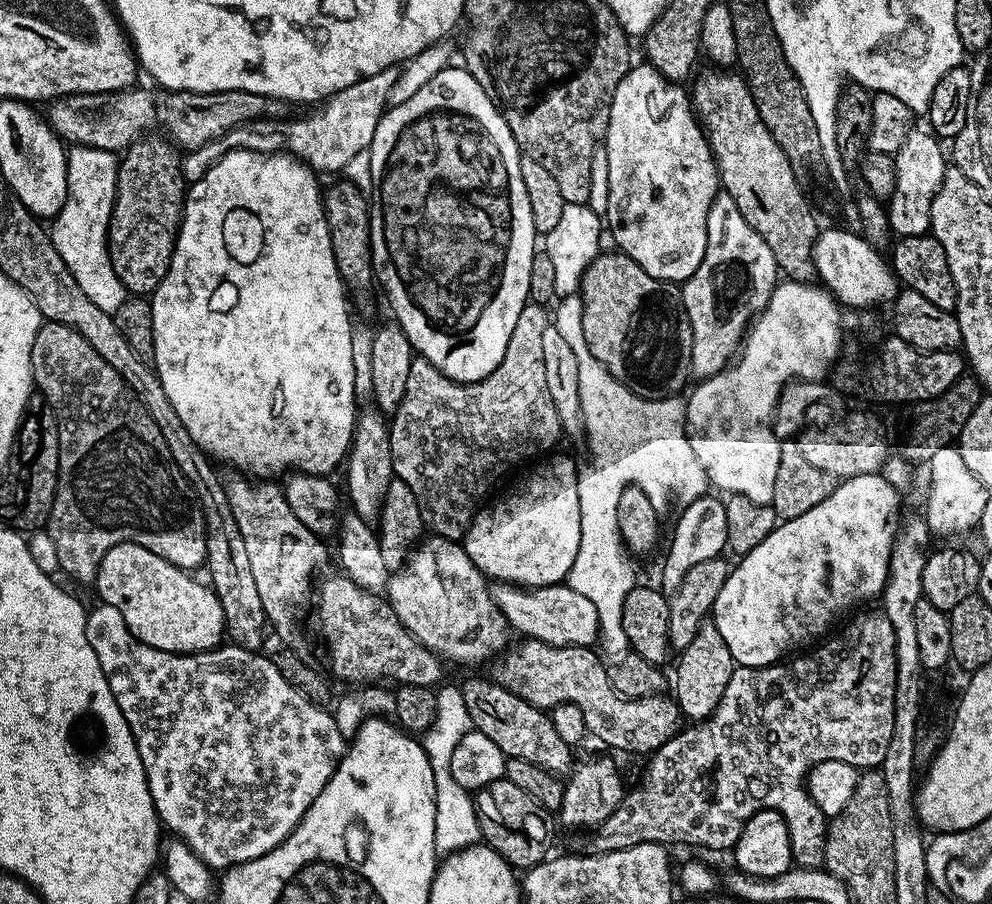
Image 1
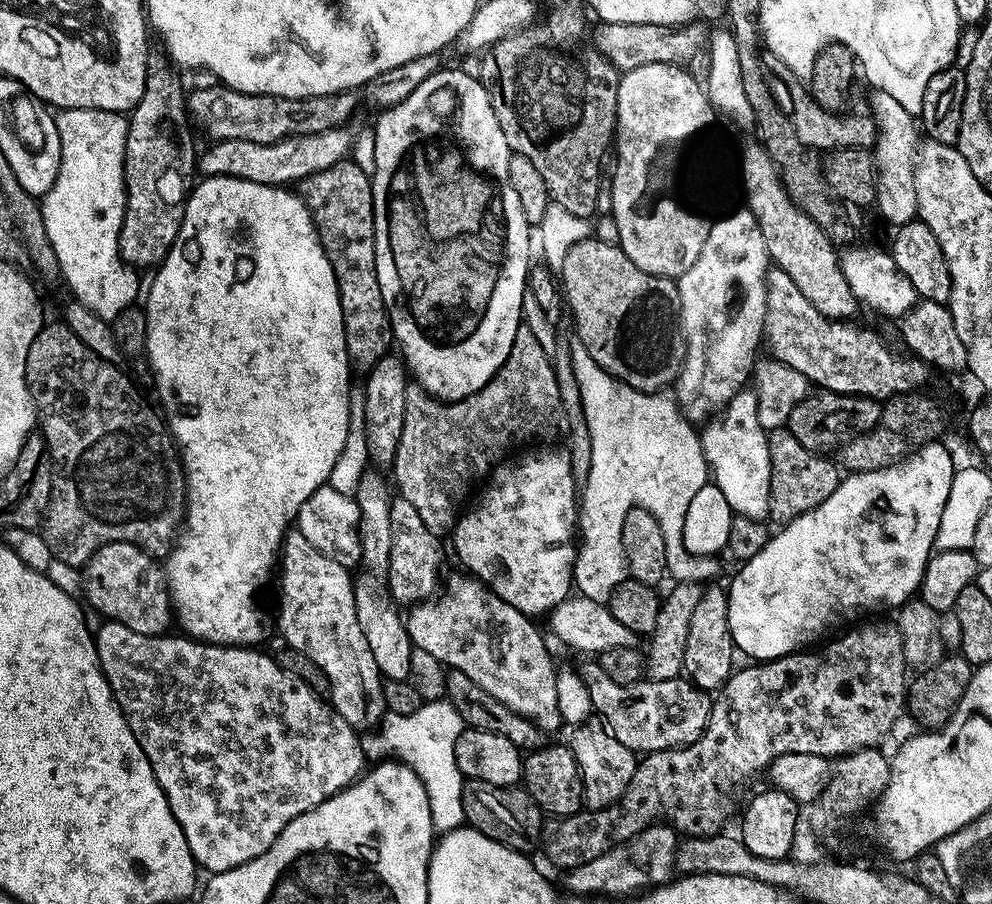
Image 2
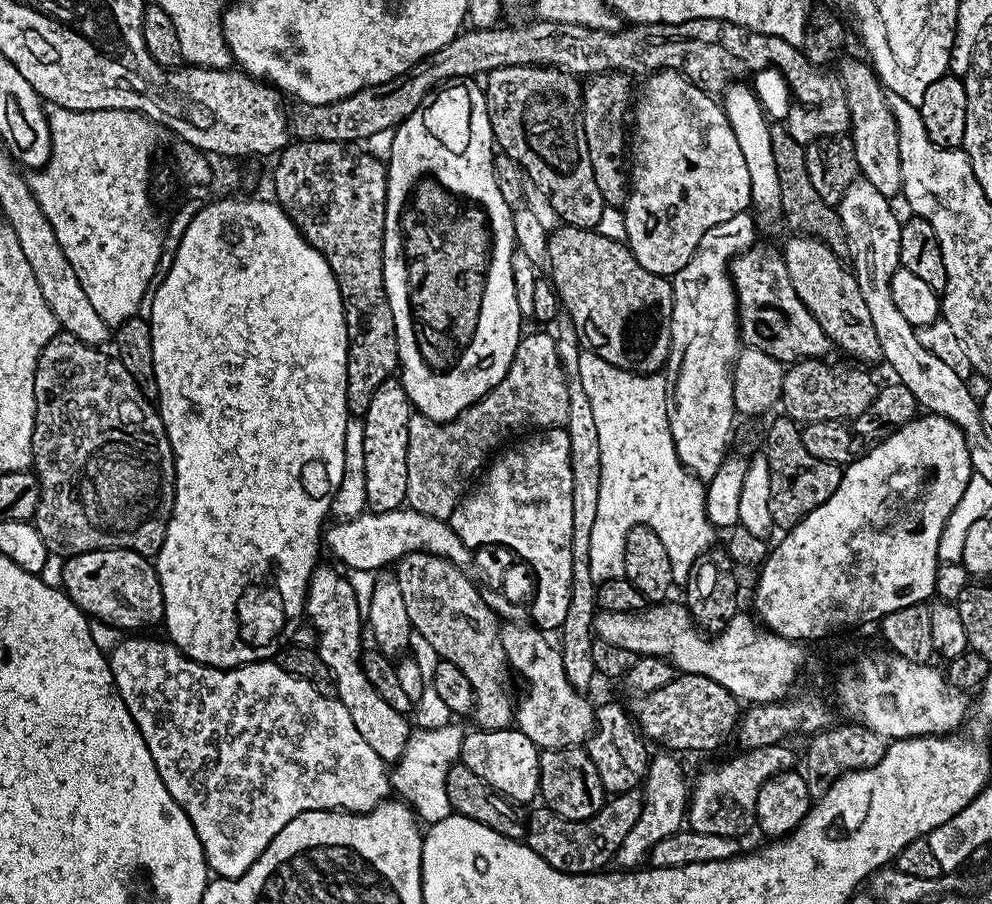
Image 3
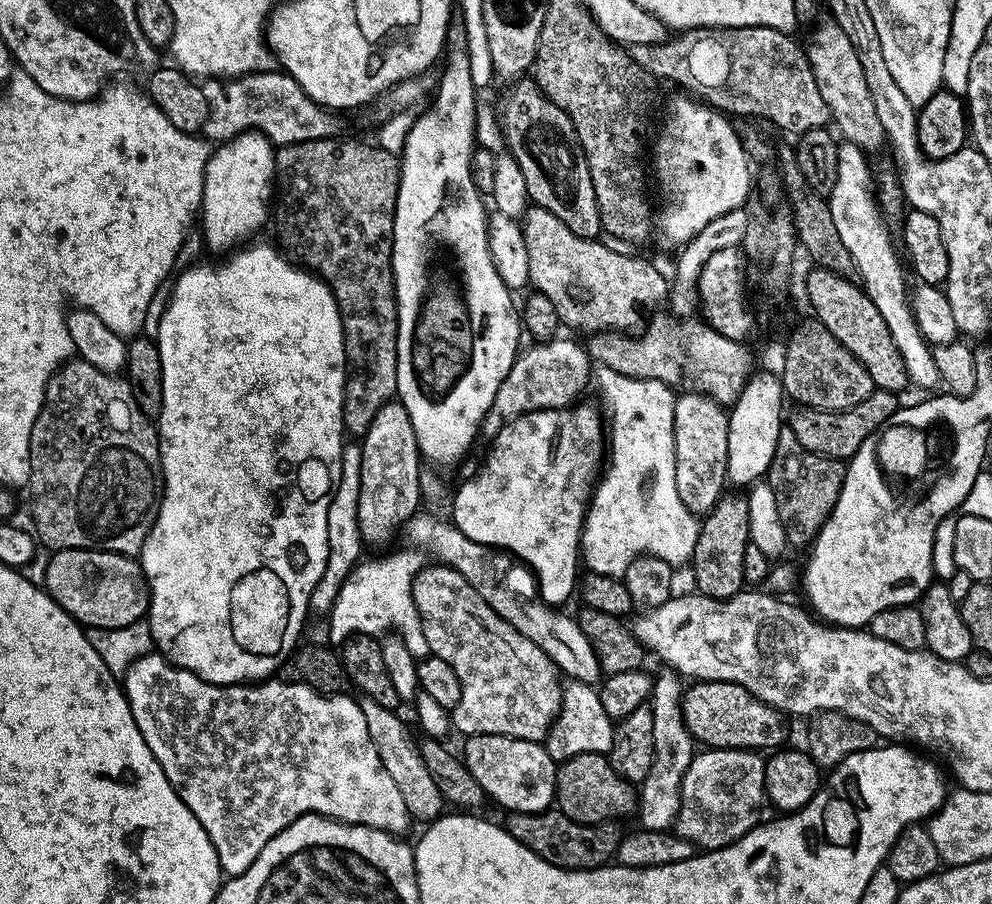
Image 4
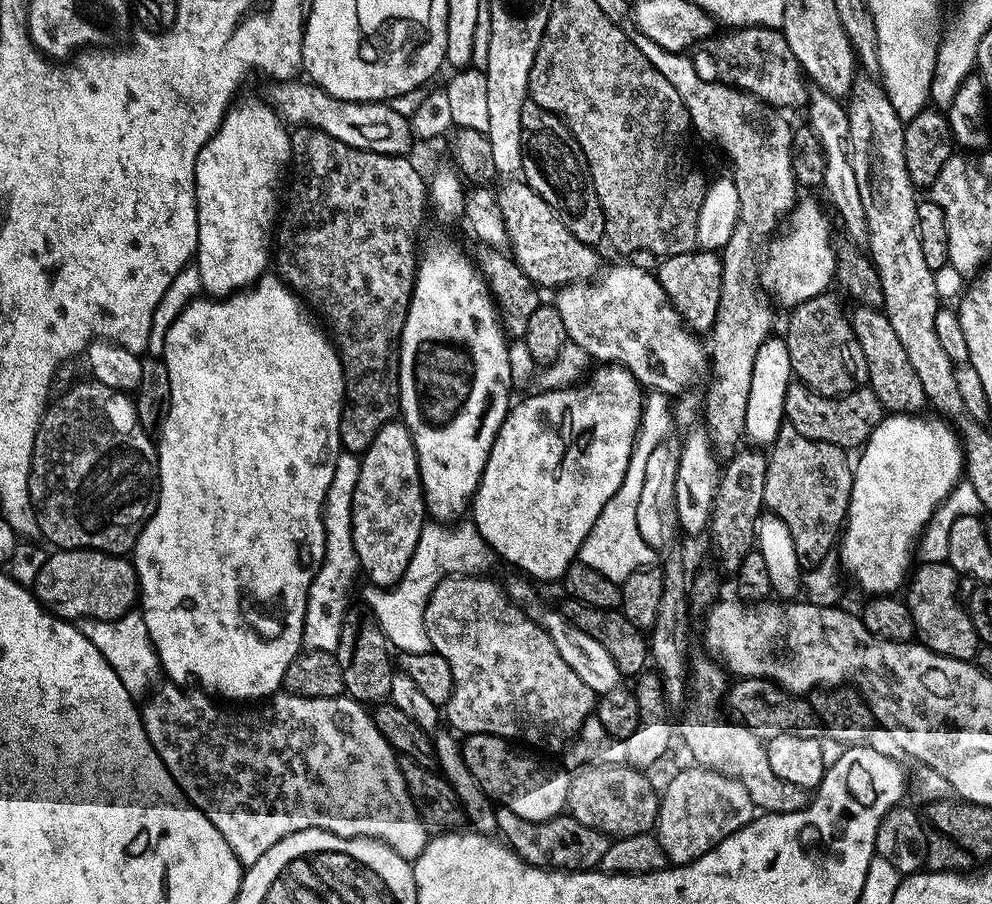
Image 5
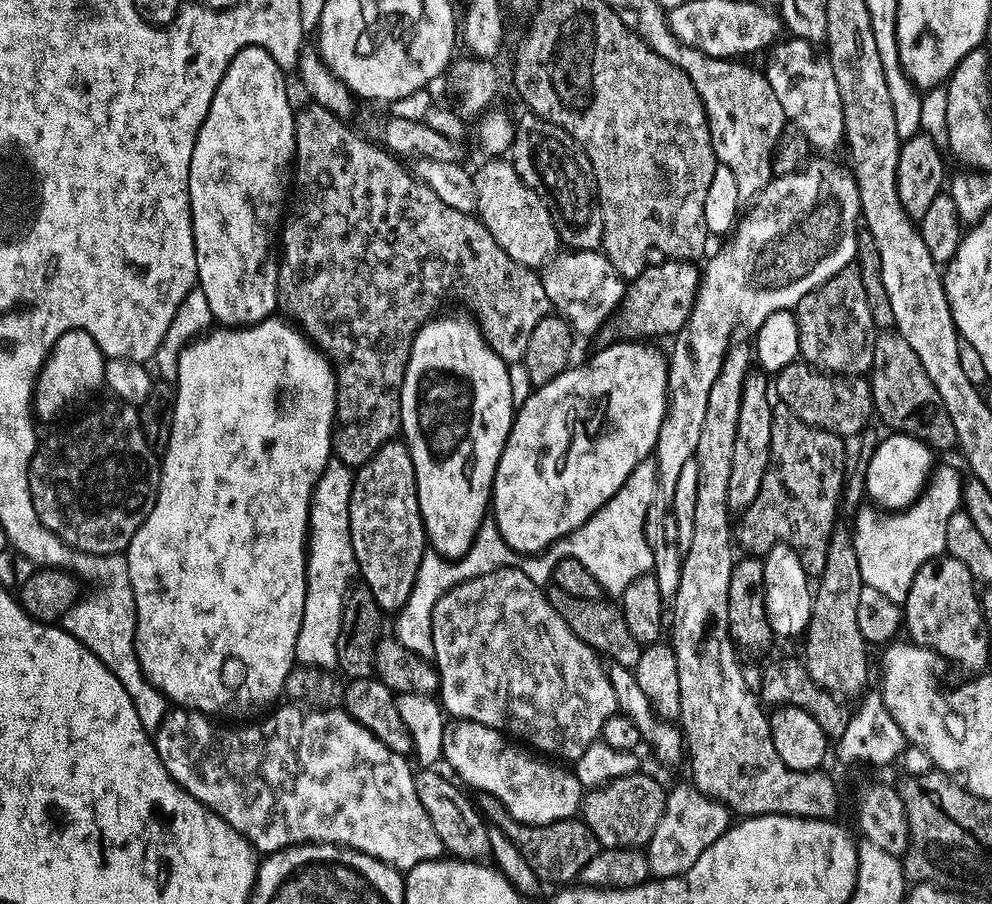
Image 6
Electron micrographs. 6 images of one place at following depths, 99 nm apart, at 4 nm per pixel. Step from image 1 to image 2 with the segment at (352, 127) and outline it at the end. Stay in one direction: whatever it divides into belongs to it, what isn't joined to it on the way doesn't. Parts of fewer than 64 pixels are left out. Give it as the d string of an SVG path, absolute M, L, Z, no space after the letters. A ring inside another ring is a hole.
M347 127L326 130L322 134L310 134L309 136L291 136L285 140L279 140L273 144L259 144L249 140L217 140L209 143L208 149L201 151L198 156L198 172L201 177L206 176L233 176L250 182L262 182L277 186L292 186L292 183L302 182L310 174L316 174L318 170L326 170L334 166L338 161L345 159L353 151L354 136L348 133Z

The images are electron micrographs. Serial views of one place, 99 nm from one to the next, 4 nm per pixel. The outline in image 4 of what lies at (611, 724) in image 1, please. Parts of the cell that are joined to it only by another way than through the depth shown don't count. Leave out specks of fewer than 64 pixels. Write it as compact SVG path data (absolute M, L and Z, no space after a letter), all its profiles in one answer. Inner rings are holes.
M701 680L693 683L685 691L680 705L688 733L700 746L776 750L788 736L784 729L785 717L778 709L770 707L757 696L751 696L742 686L725 680Z

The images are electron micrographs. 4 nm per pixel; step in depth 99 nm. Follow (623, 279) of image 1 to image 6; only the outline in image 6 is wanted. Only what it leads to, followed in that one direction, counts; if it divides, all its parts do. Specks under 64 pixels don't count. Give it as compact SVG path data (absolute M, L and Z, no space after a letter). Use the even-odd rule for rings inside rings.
M488 158L480 169L475 169L476 211L478 219L484 223L486 230L522 266L533 270L545 267L557 255L561 247L560 235L552 221L548 207L522 182L522 178L514 170L511 159Z

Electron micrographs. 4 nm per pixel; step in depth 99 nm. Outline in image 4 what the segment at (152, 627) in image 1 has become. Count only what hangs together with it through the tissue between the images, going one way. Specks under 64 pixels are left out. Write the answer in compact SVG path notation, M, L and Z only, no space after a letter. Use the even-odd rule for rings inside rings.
M62 548L51 553L44 568L42 587L77 624L90 628L128 628L139 624L148 614L148 579L140 569L139 559L117 552L100 552L96 548Z

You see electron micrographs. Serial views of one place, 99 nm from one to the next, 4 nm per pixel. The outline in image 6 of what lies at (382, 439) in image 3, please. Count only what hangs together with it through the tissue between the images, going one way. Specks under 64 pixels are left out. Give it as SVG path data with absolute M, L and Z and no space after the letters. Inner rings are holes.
M397 438L386 442L386 446L382 446L382 450L374 454L374 458L370 458L363 466L355 469L350 494L350 538L359 575L370 590L370 594L374 594L374 602L378 602L381 612L385 614L399 612L402 606L406 606L406 598L410 598L418 566L426 551L424 523L416 497L414 462L403 439Z

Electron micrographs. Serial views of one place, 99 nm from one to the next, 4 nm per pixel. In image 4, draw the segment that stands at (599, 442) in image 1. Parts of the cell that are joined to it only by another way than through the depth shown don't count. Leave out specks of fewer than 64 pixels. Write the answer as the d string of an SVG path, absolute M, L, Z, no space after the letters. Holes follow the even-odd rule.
M603 366L595 369L594 388L595 384L601 398L608 400L608 408L612 413L606 416L606 440L610 445L606 467L591 493L584 518L584 531L580 534L580 550L583 563L588 563L587 571L623 577L626 566L630 566L630 562L639 556L657 556L673 566L679 565L679 560L691 561L700 533L697 513L682 506L682 500L678 498L678 486L669 473L667 476L664 472L652 472L659 464L671 465L676 458L674 406L677 393L671 392L673 389L660 380L634 378ZM644 484L652 485L644 492Z

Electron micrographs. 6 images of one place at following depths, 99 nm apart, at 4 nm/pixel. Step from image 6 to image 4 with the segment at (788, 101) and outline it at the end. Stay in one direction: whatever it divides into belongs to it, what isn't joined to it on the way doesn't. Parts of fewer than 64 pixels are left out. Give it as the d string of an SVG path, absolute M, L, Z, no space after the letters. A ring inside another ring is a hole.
M847 142L841 143L838 147L838 178L834 182L834 190L826 197L830 206L830 218L834 218L834 227L838 230L838 238L842 238L842 246L850 250L850 258L856 267L855 275L862 285L865 294L878 306L878 314L882 314L883 321L886 322L886 330L890 330L890 338L894 340L894 346L898 348L898 354L906 366L906 374L913 385L920 388L937 387L940 384L938 366L934 366L934 354L923 334L918 330L916 319L912 317L912 306L910 303L909 285L904 285L905 267L896 258L898 248L892 245L892 236L888 233L888 228L884 225L884 216L880 213L881 205L874 195L874 174L868 170L869 157L858 146Z

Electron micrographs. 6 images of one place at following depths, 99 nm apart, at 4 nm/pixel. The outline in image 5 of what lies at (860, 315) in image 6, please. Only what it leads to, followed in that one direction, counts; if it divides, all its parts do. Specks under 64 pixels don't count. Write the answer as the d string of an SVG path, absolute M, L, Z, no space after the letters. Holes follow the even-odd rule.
M833 294L815 296L806 302L795 305L791 309L792 317L788 320L788 333L786 339L790 350L790 366L793 377L799 383L814 389L823 396L844 396L855 388L862 388L868 382L868 367L866 366L866 354L862 354L862 346L858 344L858 338L852 329L849 313L844 312L840 300Z

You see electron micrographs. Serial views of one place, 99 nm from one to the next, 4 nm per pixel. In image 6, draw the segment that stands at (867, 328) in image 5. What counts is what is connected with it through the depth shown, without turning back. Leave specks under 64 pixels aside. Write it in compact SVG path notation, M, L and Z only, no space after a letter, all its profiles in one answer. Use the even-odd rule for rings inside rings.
M884 330L877 335L874 342L870 387L875 415L884 419L888 430L912 436L933 450L956 448L954 422L950 422L950 413L946 410L946 405L938 395L938 390L934 390L934 382L930 382L910 342L906 342L906 338L902 338L895 330Z

